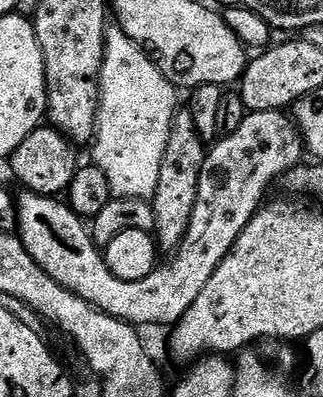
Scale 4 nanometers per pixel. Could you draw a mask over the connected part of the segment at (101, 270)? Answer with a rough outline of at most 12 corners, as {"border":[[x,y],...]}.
{"border":[[284,110],[212,143],[191,224],[143,280],[60,197],[16,195],[35,264],[134,327],[174,327],[303,158]]}

